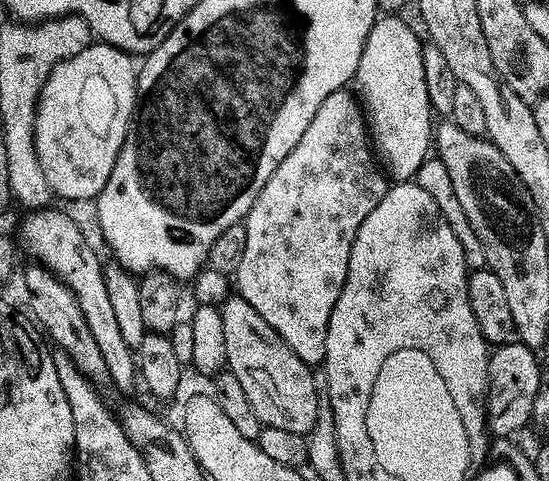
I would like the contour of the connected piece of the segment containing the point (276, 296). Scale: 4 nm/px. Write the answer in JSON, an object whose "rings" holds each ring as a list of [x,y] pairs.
{"rings":[[[341,87],[330,95],[326,95],[326,99],[322,99],[322,107],[318,107],[314,119],[310,119],[310,127],[306,127],[302,139],[298,139],[298,147],[294,147],[294,151],[290,151],[290,155],[286,155],[286,159],[282,159],[282,163],[278,163],[274,175],[270,175],[270,179],[266,179],[266,187],[262,187],[258,199],[254,199],[250,211],[244,216],[242,224],[246,231],[246,247],[242,247],[242,259],[238,259],[238,267],[234,271],[234,289],[239,297],[254,307],[254,310],[258,311],[270,327],[289,345],[290,350],[311,367],[319,366],[326,355],[324,346],[326,331],[334,316],[334,303],[338,303],[338,295],[342,295],[342,287],[346,283],[348,264],[350,263],[350,247],[358,235],[358,227],[362,227],[366,215],[370,215],[370,211],[374,211],[374,207],[378,207],[378,203],[384,198],[384,192],[390,188],[385,171],[378,164],[373,150],[370,148],[368,126],[365,125],[364,112],[357,94],[352,91],[347,93],[348,91],[347,88]]]}

